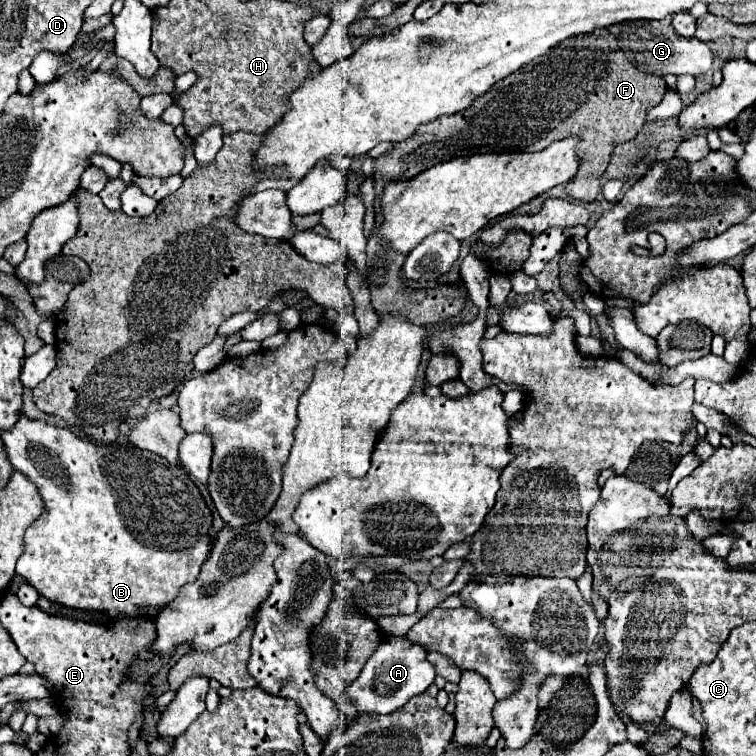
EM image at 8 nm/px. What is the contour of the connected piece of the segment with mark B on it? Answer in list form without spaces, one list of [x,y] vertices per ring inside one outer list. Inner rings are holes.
[[[20,413],[18,423],[12,429],[2,431],[2,441],[4,441],[6,457],[12,463],[12,467],[16,471],[20,471],[22,475],[26,475],[40,489],[40,497],[44,503],[44,513],[28,527],[28,531],[24,535],[24,553],[20,555],[20,559],[16,563],[16,573],[22,575],[30,585],[34,585],[42,597],[56,601],[56,603],[62,603],[62,605],[72,607],[72,609],[106,611],[112,617],[138,617],[138,615],[142,615],[142,607],[146,607],[146,605],[162,607],[162,605],[176,599],[182,585],[196,581],[200,567],[208,559],[208,553],[210,553],[208,529],[212,525],[212,515],[210,515],[210,509],[208,509],[206,501],[202,499],[198,487],[190,481],[190,477],[184,473],[184,469],[180,465],[172,465],[166,459],[162,459],[160,455],[154,455],[150,451],[142,451],[142,449],[132,447],[132,445],[122,445],[122,443],[96,445],[96,443],[90,443],[88,439],[74,435],[70,429],[62,429],[62,427],[48,425],[44,421],[30,419],[24,413]],[[164,535],[170,537],[172,541],[180,543],[180,547],[174,547],[174,543],[160,543],[162,541],[160,537],[164,537]]]

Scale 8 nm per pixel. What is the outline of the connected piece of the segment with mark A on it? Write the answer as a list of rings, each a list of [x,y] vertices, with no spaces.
[[[388,637],[380,643],[374,655],[370,655],[362,673],[346,687],[344,695],[352,701],[356,717],[386,715],[404,707],[416,693],[424,693],[428,685],[432,685],[434,677],[434,667],[428,663],[426,651],[422,647],[416,643],[406,643],[402,637]]]

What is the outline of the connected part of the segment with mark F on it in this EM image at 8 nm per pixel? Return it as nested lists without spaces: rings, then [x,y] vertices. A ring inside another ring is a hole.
[[[608,29],[566,39],[550,55],[534,59],[522,71],[514,71],[510,79],[496,83],[482,99],[474,99],[462,115],[450,115],[418,127],[410,139],[396,143],[392,153],[380,157],[374,167],[376,227],[382,227],[384,221],[382,193],[388,181],[412,179],[420,171],[454,157],[546,149],[548,143],[570,135],[582,139],[582,163],[576,177],[566,185],[566,193],[580,201],[594,201],[600,193],[600,175],[608,167],[610,153],[616,145],[638,135],[646,123],[648,109],[660,105],[666,89],[668,85],[662,77],[642,75],[626,59]]]

